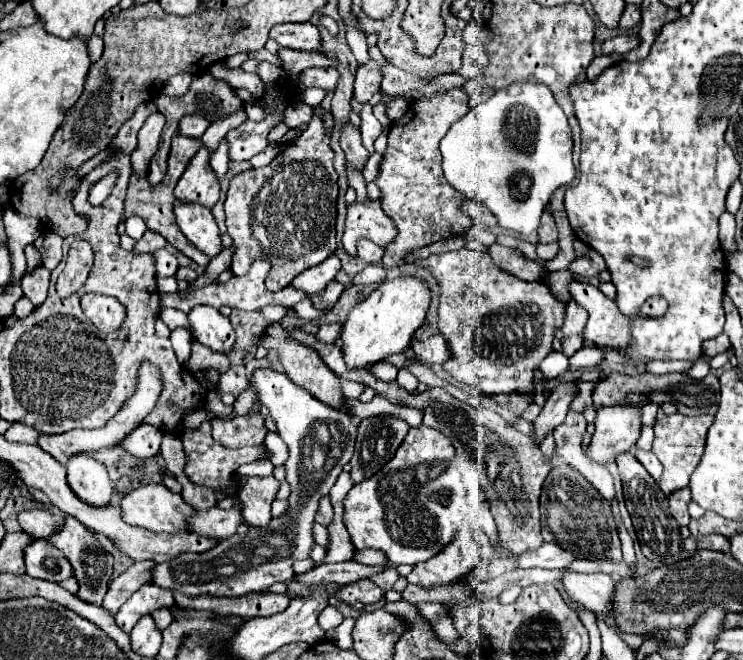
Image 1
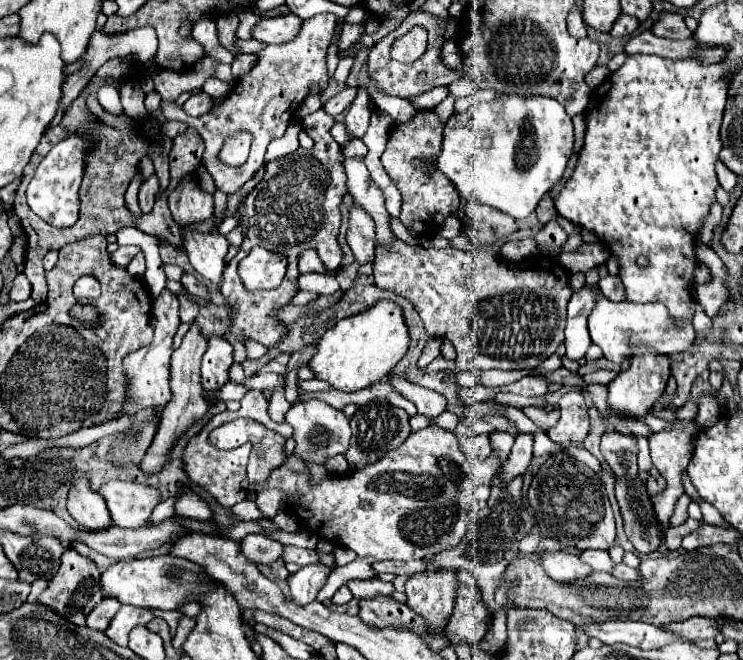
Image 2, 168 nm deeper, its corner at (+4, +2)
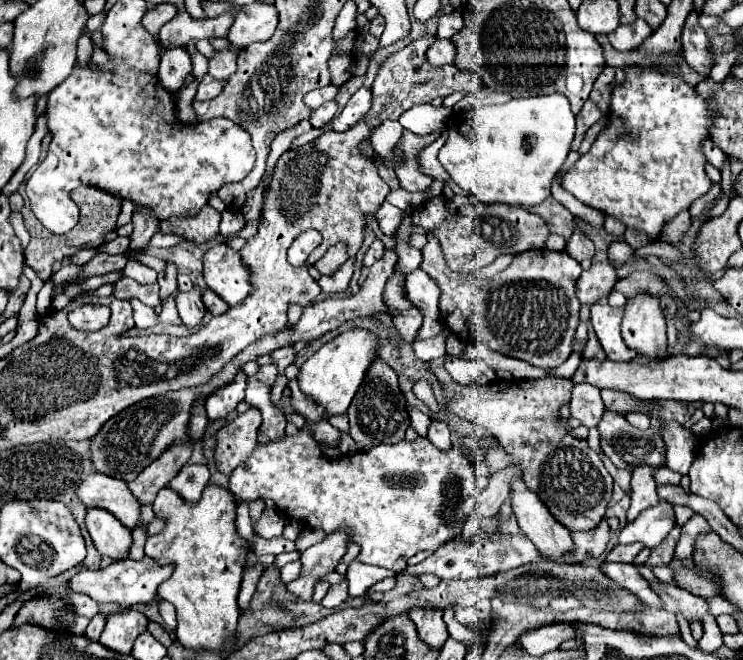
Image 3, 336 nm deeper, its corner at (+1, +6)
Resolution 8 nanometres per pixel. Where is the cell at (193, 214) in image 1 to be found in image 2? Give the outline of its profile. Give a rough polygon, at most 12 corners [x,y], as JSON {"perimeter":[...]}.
{"perimeter":[[184,231],[190,265],[220,287],[230,243],[222,235]]}

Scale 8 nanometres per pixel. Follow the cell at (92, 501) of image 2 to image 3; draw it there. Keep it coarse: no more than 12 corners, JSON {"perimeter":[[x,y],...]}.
{"perimeter":[[87,509],[85,525],[103,557],[127,557],[131,531],[105,509]]}

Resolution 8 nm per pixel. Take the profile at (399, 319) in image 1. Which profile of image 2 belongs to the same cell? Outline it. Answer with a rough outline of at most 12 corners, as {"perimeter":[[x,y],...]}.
{"perimeter":[[402,309],[338,321],[308,361],[338,391],[382,381],[404,357]]}

